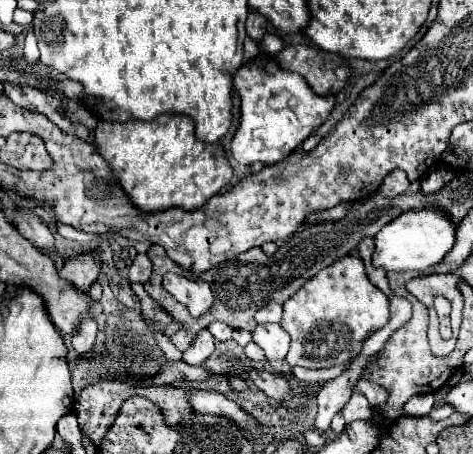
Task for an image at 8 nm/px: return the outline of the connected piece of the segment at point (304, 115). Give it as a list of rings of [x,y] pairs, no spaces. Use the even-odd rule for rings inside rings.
[[[257,55],[249,65],[243,65],[233,85],[241,95],[241,123],[231,141],[233,159],[251,165],[255,161],[273,165],[295,151],[315,129],[319,129],[335,107],[333,95],[313,95],[301,75],[283,71],[271,55]]]

